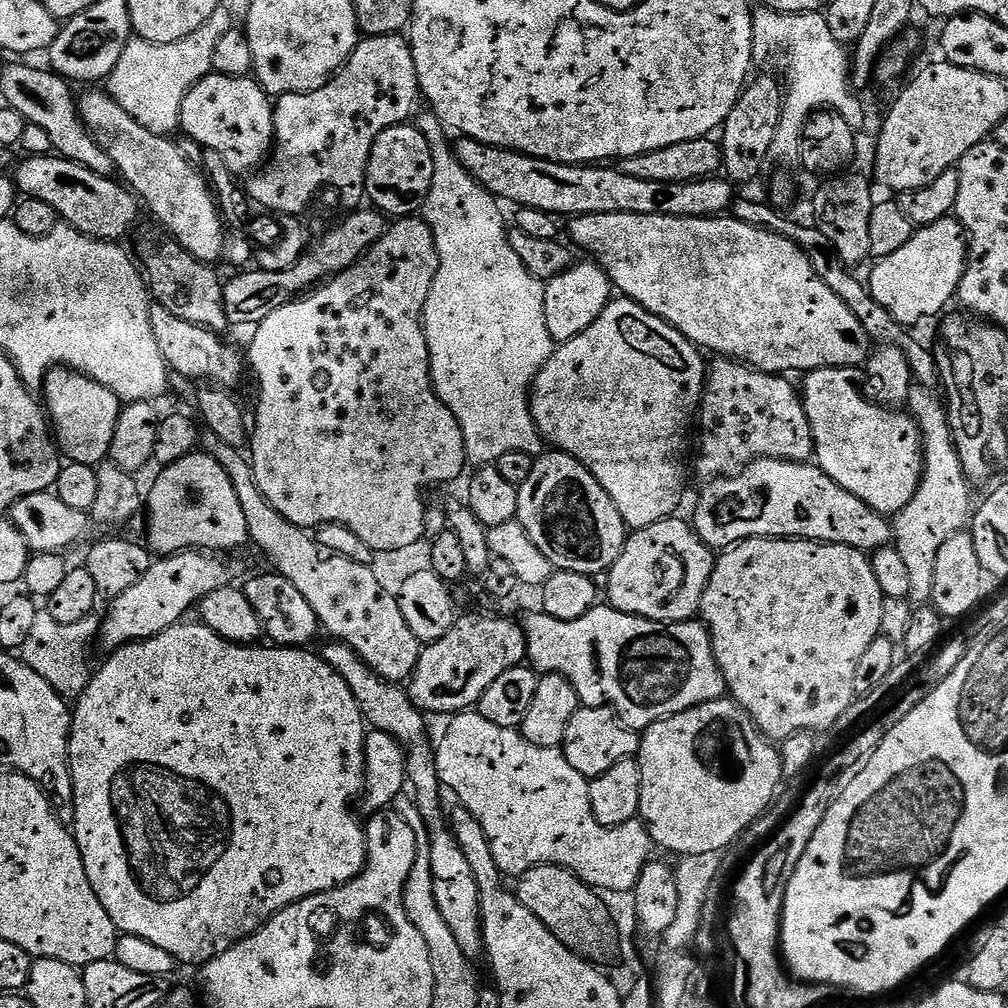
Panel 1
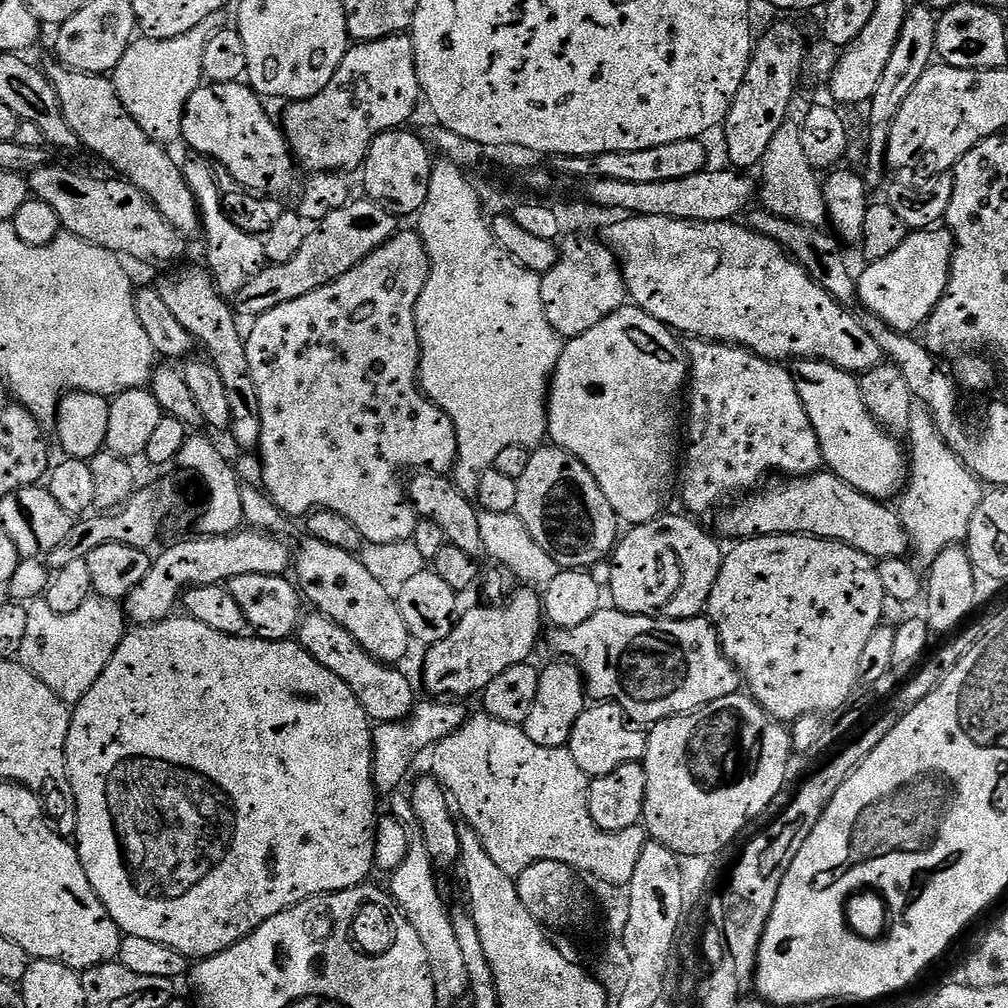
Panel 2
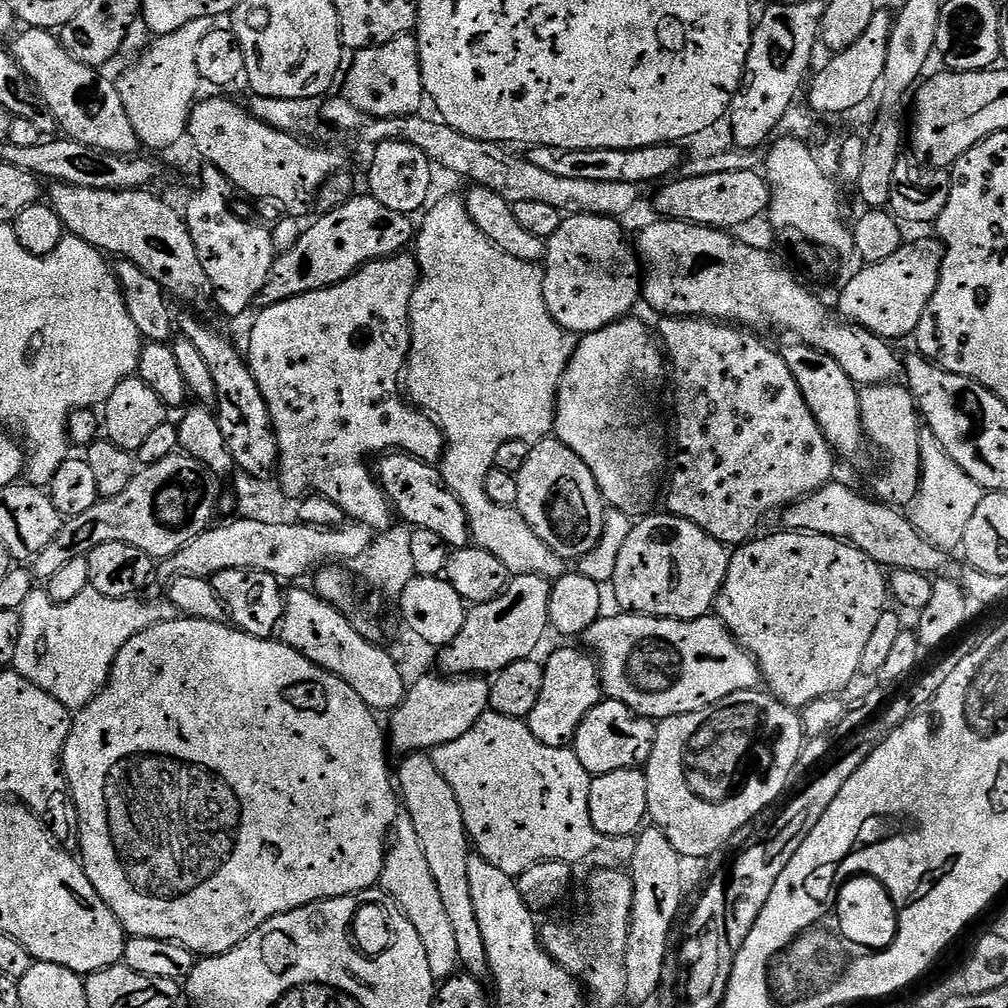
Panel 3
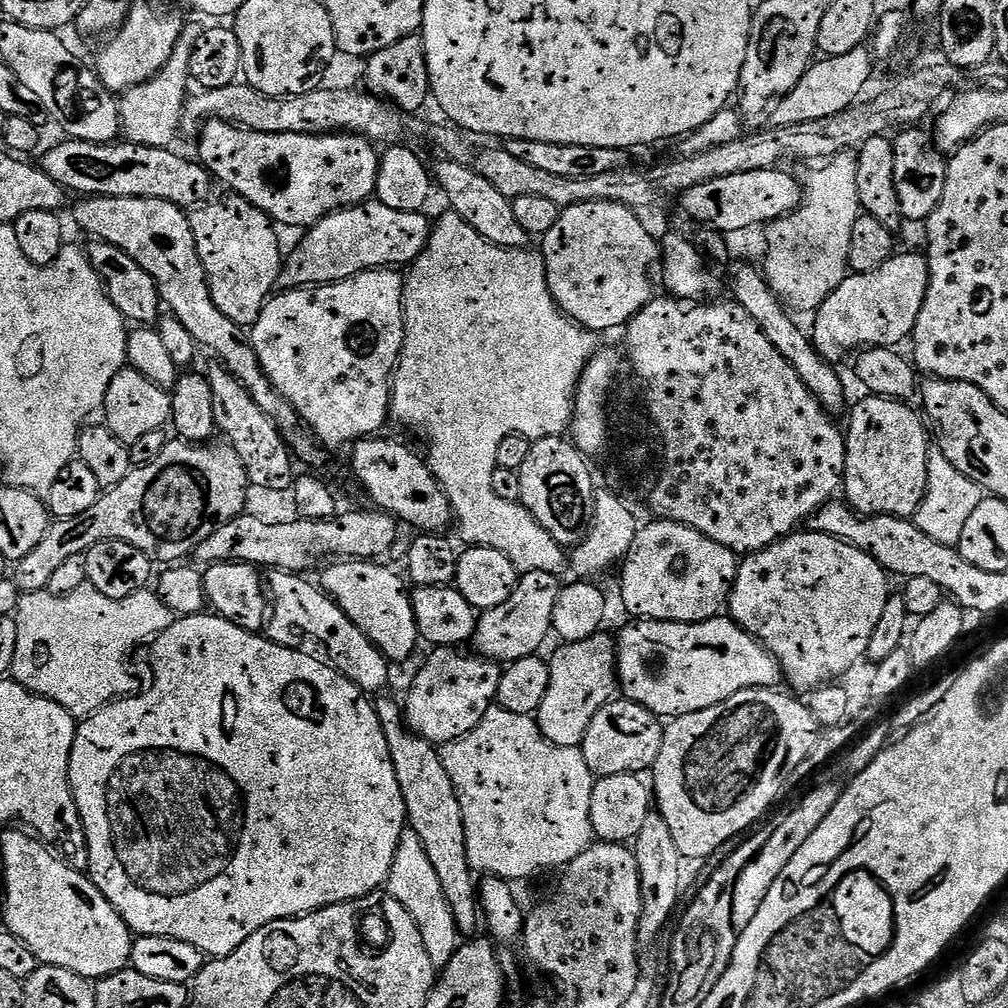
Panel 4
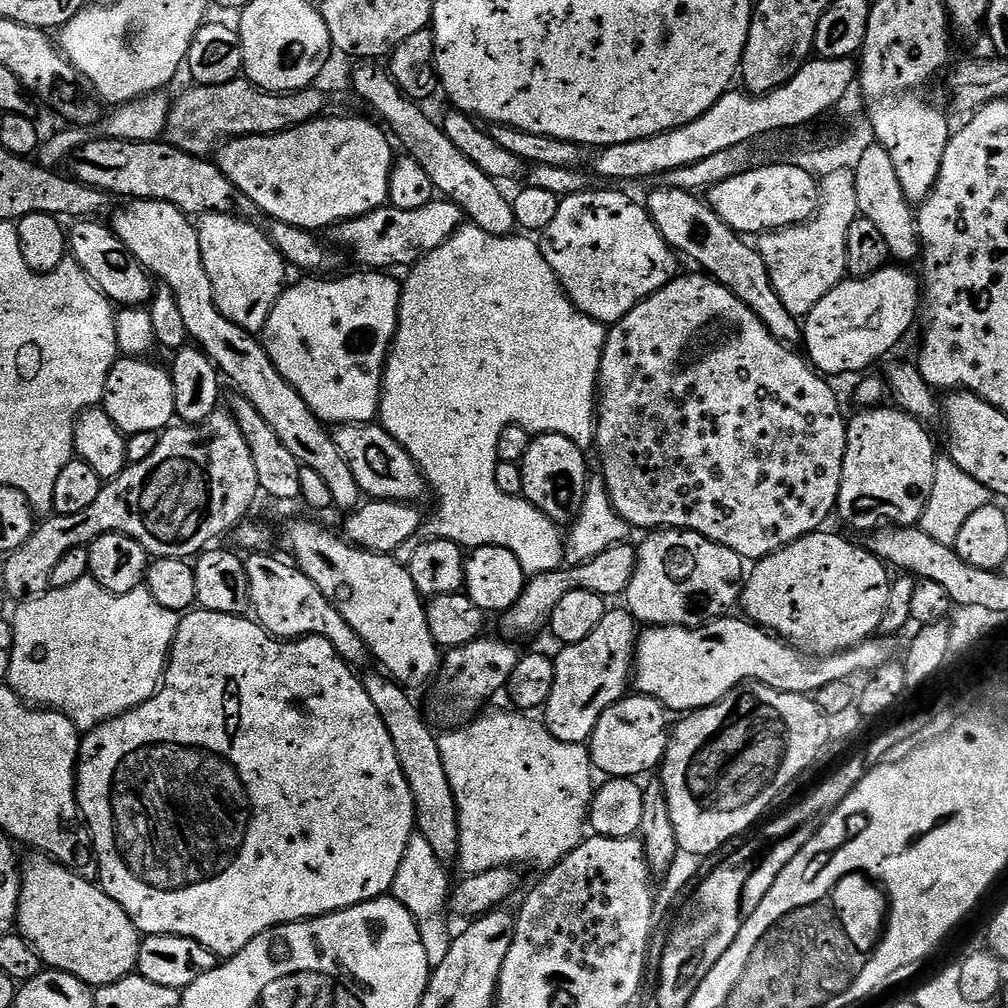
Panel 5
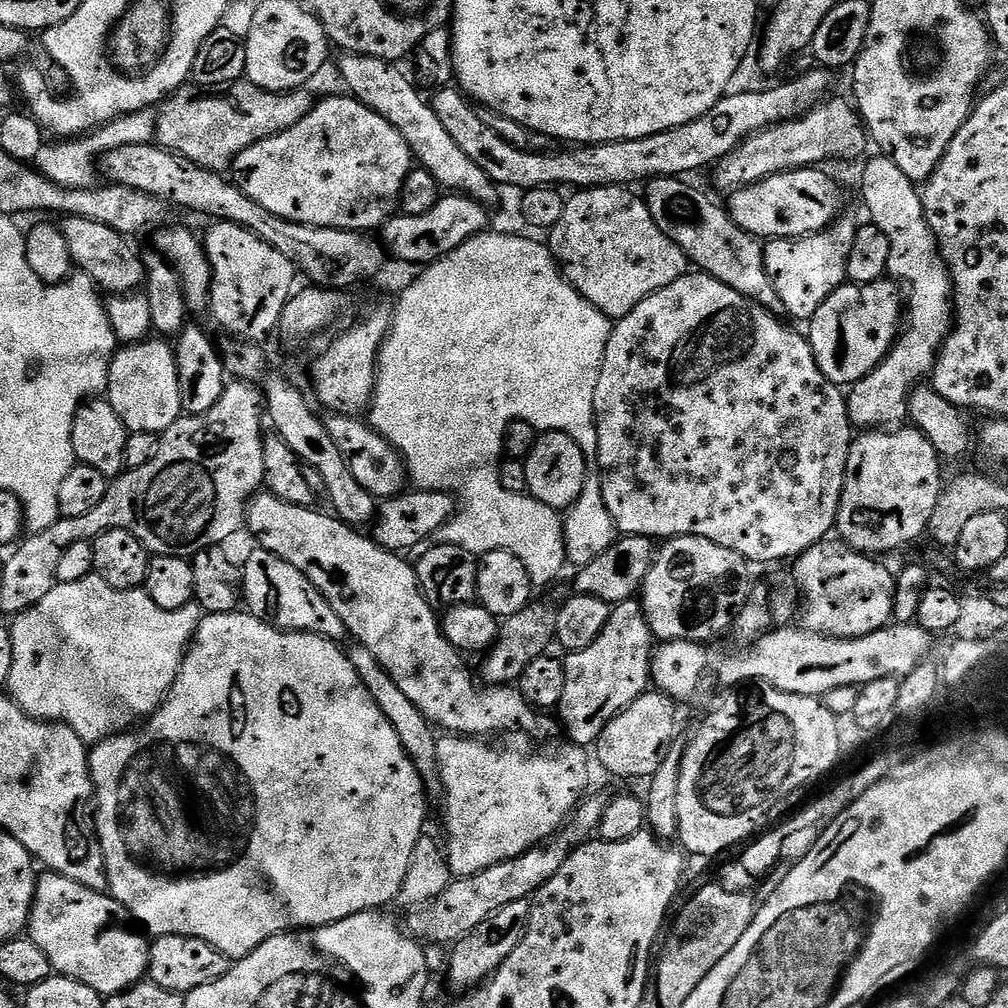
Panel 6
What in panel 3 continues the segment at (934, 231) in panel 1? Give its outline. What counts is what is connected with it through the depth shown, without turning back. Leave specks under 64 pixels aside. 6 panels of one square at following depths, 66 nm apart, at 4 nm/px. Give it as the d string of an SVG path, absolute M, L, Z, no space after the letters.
M939 239L916 240L906 242L898 250L898 254L890 254L886 262L877 264L864 264L861 272L856 272L848 280L848 285L840 292L840 308L838 312L843 319L860 324L866 330L870 330L876 336L889 342L897 342L903 336L911 337L915 333L918 322L934 294L934 290L940 281L940 271L944 262L944 246Z

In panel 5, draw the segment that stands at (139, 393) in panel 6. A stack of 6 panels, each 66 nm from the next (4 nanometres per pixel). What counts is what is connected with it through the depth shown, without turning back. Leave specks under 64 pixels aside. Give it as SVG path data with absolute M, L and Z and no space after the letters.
M148 358L117 359L106 378L102 407L110 414L110 422L114 422L125 437L147 432L163 433L177 419L172 373L167 367L159 368L150 361Z

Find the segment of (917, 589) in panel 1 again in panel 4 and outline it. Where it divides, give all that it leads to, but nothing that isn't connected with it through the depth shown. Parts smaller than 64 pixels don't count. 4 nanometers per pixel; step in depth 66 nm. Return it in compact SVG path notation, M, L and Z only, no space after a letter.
M939 450L929 451L928 454L928 481L926 482L926 494L920 503L920 509L916 511L914 523L922 534L930 534L934 542L942 542L953 546L959 545L962 538L962 529L974 514L974 509L986 498L984 489L978 487L946 454Z

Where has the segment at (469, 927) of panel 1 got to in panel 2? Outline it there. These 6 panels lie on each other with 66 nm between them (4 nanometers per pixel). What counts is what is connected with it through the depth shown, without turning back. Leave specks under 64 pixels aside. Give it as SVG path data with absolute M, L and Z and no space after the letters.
M321 614L305 615L298 629L298 642L314 659L330 674L338 674L350 690L354 690L354 698L362 702L362 710L366 710L368 719L381 724L389 724L395 720L407 720L412 715L412 709L418 703L418 695L412 689L412 684L399 671L399 667L384 664L375 660L338 622Z

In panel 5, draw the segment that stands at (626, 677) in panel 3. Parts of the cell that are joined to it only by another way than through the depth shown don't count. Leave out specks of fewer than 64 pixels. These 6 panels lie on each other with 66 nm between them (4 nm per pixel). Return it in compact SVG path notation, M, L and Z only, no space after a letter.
M729 614L721 619L712 620L702 628L666 628L648 626L639 633L636 641L636 663L634 665L634 688L639 695L654 698L669 713L691 714L699 708L716 704L726 694L730 694L745 682L765 684L779 692L799 692L814 694L822 686L839 680L851 681L859 672L871 674L883 664L893 659L892 648L884 638L865 640L856 648L844 652L833 652L830 656L805 654L801 649L777 638L773 633L749 622L747 619L735 620Z

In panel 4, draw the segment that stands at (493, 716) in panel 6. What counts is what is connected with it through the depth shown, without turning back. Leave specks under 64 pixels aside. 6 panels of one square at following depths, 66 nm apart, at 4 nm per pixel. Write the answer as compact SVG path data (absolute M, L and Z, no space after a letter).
M351 558L337 559L324 570L324 591L348 615L350 622L354 622L354 626L358 626L358 630L362 630L362 634L376 644L377 650L390 662L410 659L416 648L416 640L419 641L421 635L405 577L387 568L384 562Z

